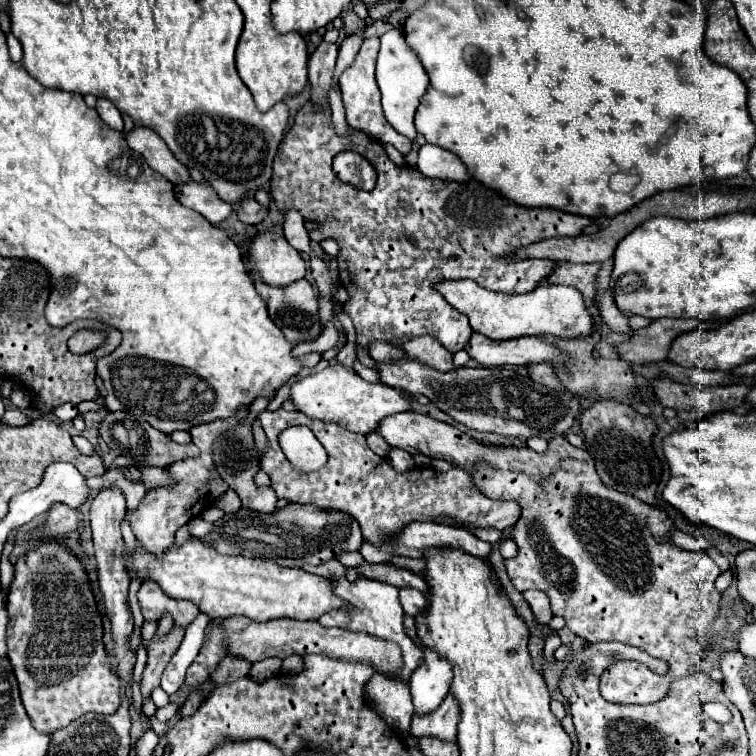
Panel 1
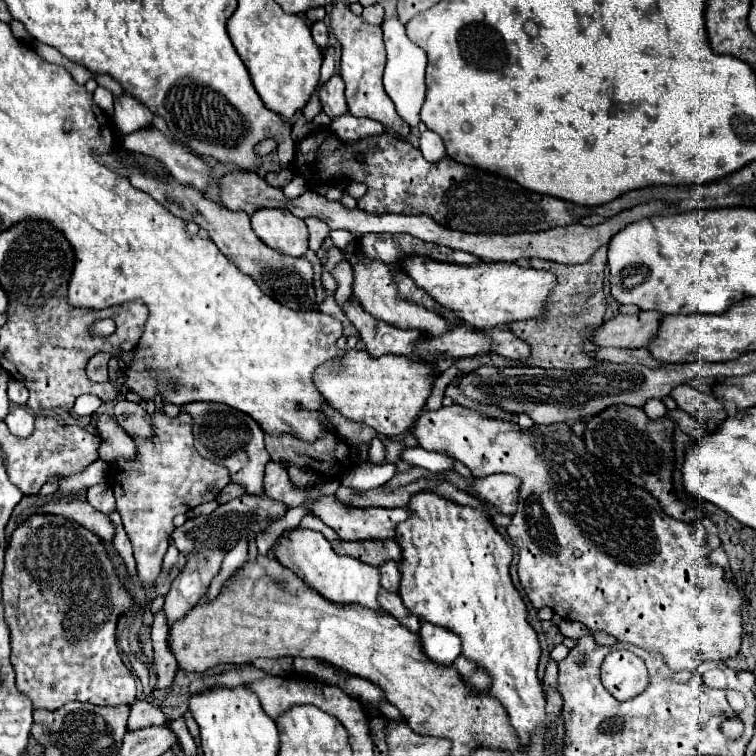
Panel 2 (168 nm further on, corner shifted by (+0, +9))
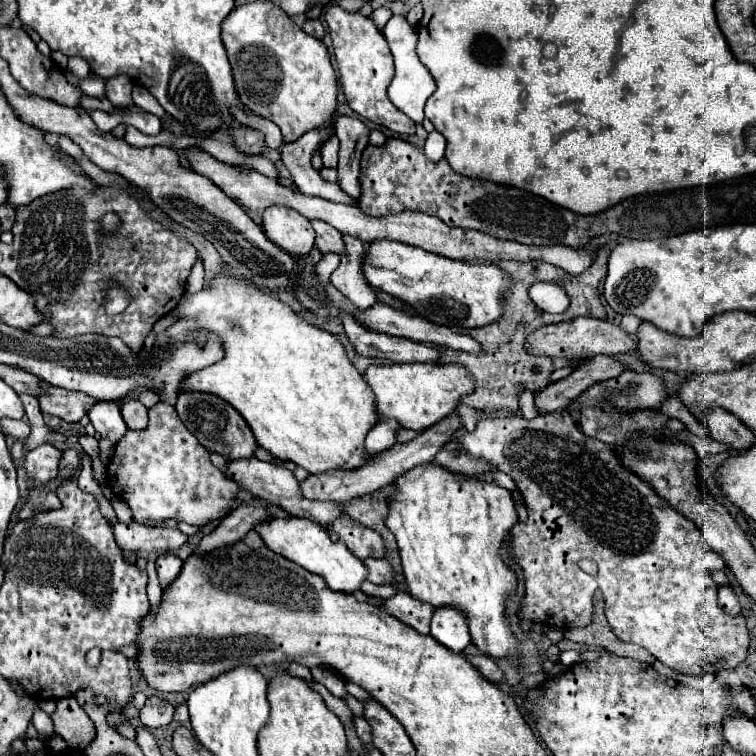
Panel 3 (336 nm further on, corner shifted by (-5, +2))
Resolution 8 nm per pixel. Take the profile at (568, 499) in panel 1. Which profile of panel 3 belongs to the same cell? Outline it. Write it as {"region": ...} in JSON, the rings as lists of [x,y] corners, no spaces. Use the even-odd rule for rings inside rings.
{"region":[[[541,414],[537,416],[535,420],[525,420],[521,416],[507,416],[507,418],[487,418],[487,420],[479,420],[475,430],[473,432],[461,432],[457,438],[457,444],[459,448],[469,454],[471,458],[475,460],[485,460],[487,464],[493,464],[495,468],[499,468],[501,472],[509,474],[515,484],[517,484],[517,490],[523,494],[525,498],[525,508],[529,512],[529,518],[527,522],[523,524],[515,524],[511,528],[511,546],[513,546],[513,554],[517,558],[517,562],[521,564],[523,568],[523,574],[525,574],[525,600],[523,600],[523,610],[521,610],[521,618],[527,618],[527,620],[539,620],[543,624],[549,624],[549,626],[555,626],[559,628],[581,628],[581,626],[589,626],[593,622],[593,596],[597,590],[601,590],[603,594],[603,600],[605,600],[605,618],[611,626],[611,630],[615,632],[617,638],[621,638],[623,642],[631,642],[631,644],[637,644],[645,650],[649,650],[661,664],[681,672],[681,674],[687,674],[687,676],[699,676],[703,672],[715,672],[717,668],[735,668],[739,666],[745,658],[747,658],[747,650],[749,650],[749,630],[747,630],[747,624],[745,624],[745,618],[743,614],[737,614],[737,616],[731,616],[731,614],[725,614],[719,604],[717,604],[717,584],[713,582],[711,574],[715,570],[721,570],[725,564],[722,557],[703,546],[704,540],[701,536],[701,530],[697,530],[697,526],[683,518],[681,514],[677,514],[667,502],[663,502],[663,498],[659,498],[653,488],[643,482],[641,478],[637,478],[635,474],[627,472],[617,456],[613,454],[613,448],[595,440],[595,438],[587,438],[579,428],[577,424],[573,422],[573,418],[569,414]],[[581,558],[587,558],[587,560],[593,560],[597,562],[599,570],[597,574],[587,574],[579,568],[579,562]]]}

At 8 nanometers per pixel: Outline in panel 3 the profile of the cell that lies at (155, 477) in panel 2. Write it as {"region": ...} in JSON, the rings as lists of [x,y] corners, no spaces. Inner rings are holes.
{"region":[[[159,402],[157,406],[149,408],[149,426],[147,426],[145,430],[127,430],[127,434],[115,444],[115,454],[113,454],[113,458],[111,458],[111,462],[109,462],[109,466],[107,466],[107,486],[113,490],[113,494],[115,494],[117,498],[121,498],[123,502],[129,504],[129,508],[131,508],[131,512],[133,512],[133,520],[139,522],[139,524],[147,524],[147,522],[157,522],[157,524],[161,524],[161,522],[167,520],[167,518],[175,518],[177,522],[187,522],[187,524],[198,527],[202,527],[205,525],[205,522],[209,522],[209,520],[219,520],[219,518],[223,518],[223,516],[225,516],[225,510],[227,510],[227,508],[231,506],[231,502],[235,500],[237,488],[239,488],[235,480],[227,478],[219,468],[215,468],[215,466],[211,464],[209,452],[207,452],[207,450],[197,442],[197,438],[183,426],[183,422],[179,420],[175,408],[169,406],[169,404],[165,404],[165,402]]]}

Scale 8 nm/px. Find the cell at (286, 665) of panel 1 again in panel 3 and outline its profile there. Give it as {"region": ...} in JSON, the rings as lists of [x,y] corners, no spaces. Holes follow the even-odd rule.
{"region":[[[311,668],[311,676],[315,682],[321,682],[333,696],[337,698],[347,698],[347,688],[345,688],[345,678],[335,670],[335,674],[327,668]]]}

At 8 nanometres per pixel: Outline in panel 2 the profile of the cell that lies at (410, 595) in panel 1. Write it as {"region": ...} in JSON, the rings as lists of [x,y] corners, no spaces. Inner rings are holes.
{"region":[[[386,561],[386,563],[382,563],[378,567],[378,571],[380,571],[380,577],[382,577],[380,585],[386,591],[398,593],[398,589],[400,589],[400,571],[398,571],[398,565],[394,561]]]}

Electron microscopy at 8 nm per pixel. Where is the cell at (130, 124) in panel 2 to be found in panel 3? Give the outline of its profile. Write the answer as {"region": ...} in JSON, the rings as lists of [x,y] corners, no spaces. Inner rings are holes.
{"region":[[[115,76],[107,80],[107,98],[117,110],[131,110],[135,106],[131,98],[131,86],[133,80],[127,76]]]}

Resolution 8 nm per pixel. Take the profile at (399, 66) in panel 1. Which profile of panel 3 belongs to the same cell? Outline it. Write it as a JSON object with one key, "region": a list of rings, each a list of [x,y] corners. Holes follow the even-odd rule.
{"region":[[[391,16],[391,20],[385,24],[383,28],[383,36],[387,38],[389,42],[389,48],[395,56],[395,76],[389,84],[389,100],[403,112],[407,114],[415,124],[423,124],[423,108],[425,108],[425,102],[433,96],[433,90],[437,88],[435,82],[433,82],[433,76],[429,74],[429,70],[421,64],[421,60],[417,58],[417,52],[415,52],[415,44],[417,44],[417,28],[411,26],[403,16]]]}

